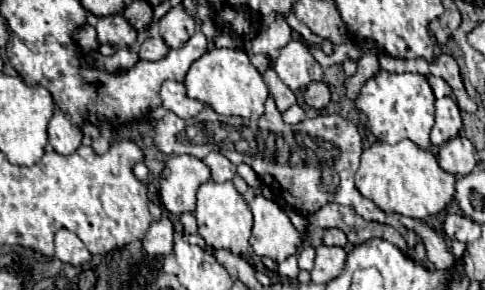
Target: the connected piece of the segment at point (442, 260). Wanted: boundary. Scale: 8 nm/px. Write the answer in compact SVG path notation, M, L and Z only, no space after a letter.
M421 221L413 225L407 223L407 229L413 229L421 237L423 245L427 247L427 257L431 263L435 263L435 267L453 267L455 265L455 257L453 253L449 253L447 241L443 235L439 235L435 229L431 229L429 225Z

